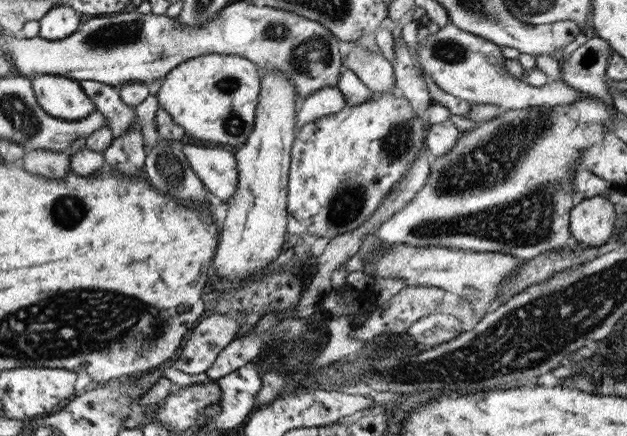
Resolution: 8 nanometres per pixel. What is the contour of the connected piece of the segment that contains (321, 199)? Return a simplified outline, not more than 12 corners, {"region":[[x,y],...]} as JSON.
{"region":[[375,93],[299,127],[286,212],[357,228],[426,148],[409,102]]}

